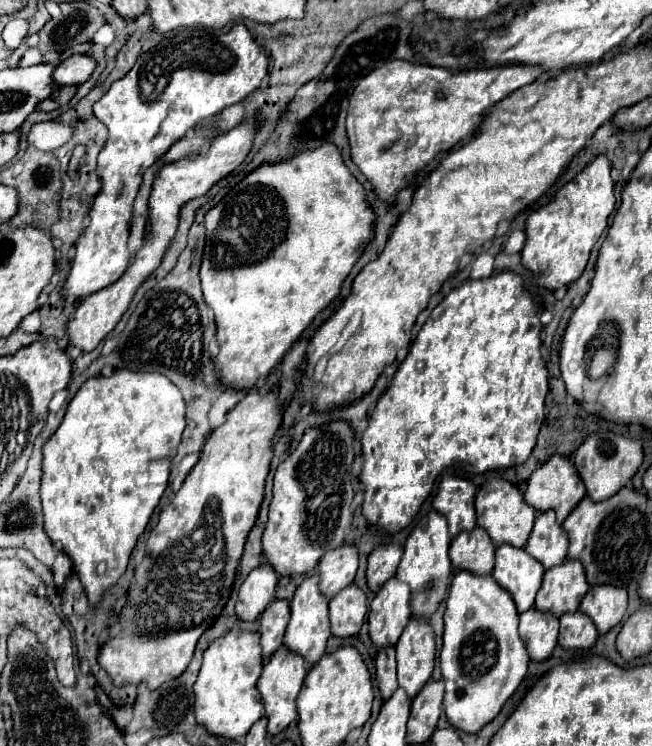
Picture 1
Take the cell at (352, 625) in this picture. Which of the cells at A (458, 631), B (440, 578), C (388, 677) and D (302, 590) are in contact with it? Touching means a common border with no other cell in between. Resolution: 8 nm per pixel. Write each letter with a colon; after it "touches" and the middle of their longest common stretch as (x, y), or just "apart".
A: apart
B: apart
C: apart
D: touches (328, 617)

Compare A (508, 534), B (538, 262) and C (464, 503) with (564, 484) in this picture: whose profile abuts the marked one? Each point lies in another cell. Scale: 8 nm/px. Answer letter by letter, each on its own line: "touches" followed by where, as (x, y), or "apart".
A: touches (528, 504)
B: apart
C: apart

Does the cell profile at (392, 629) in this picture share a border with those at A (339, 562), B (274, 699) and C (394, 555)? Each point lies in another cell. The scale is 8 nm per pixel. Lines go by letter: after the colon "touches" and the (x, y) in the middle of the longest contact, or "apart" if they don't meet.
A: apart
B: apart
C: touches (384, 582)

